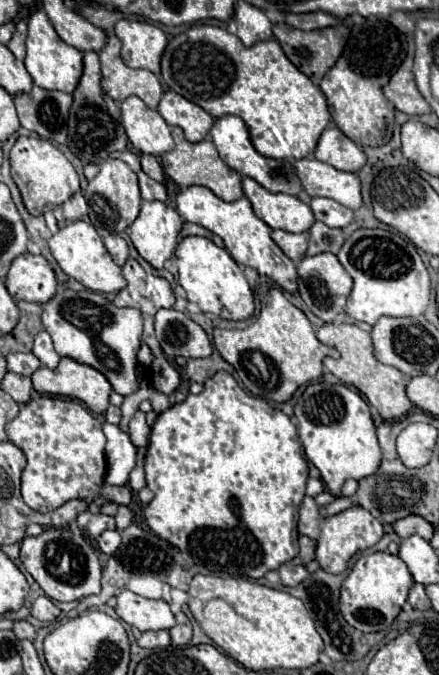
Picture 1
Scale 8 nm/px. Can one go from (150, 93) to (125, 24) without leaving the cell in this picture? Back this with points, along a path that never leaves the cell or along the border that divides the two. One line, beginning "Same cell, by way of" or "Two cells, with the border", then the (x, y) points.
Two cells, with the border (114, 31), (116, 37), (119, 37), (121, 41), (121, 56), (124, 63), (132, 69), (147, 69), (160, 77)

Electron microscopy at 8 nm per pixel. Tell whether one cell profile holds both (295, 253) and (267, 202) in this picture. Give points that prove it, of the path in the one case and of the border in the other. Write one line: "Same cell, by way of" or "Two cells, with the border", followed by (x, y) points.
Two cells, with the border (273, 230), (282, 229), (282, 231), (287, 231), (288, 233), (295, 234), (309, 232)

